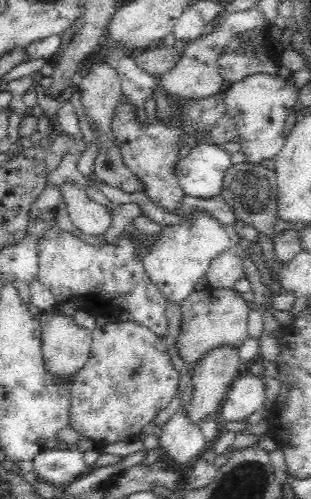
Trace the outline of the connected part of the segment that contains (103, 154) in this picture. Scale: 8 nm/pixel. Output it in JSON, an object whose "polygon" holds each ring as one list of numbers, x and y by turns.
{"polygon":[[103,63,93,65,82,82,78,86,71,85,69,89,65,89,59,100,69,100,72,103,86,148,92,140,95,141,93,145,99,145,97,156,93,159,92,175,107,185,119,187,121,191,135,193,138,178,131,172,131,169,127,168,127,164,122,158,122,144,118,142,117,131,114,131,114,119,120,104,121,93,121,80,116,70]]}

